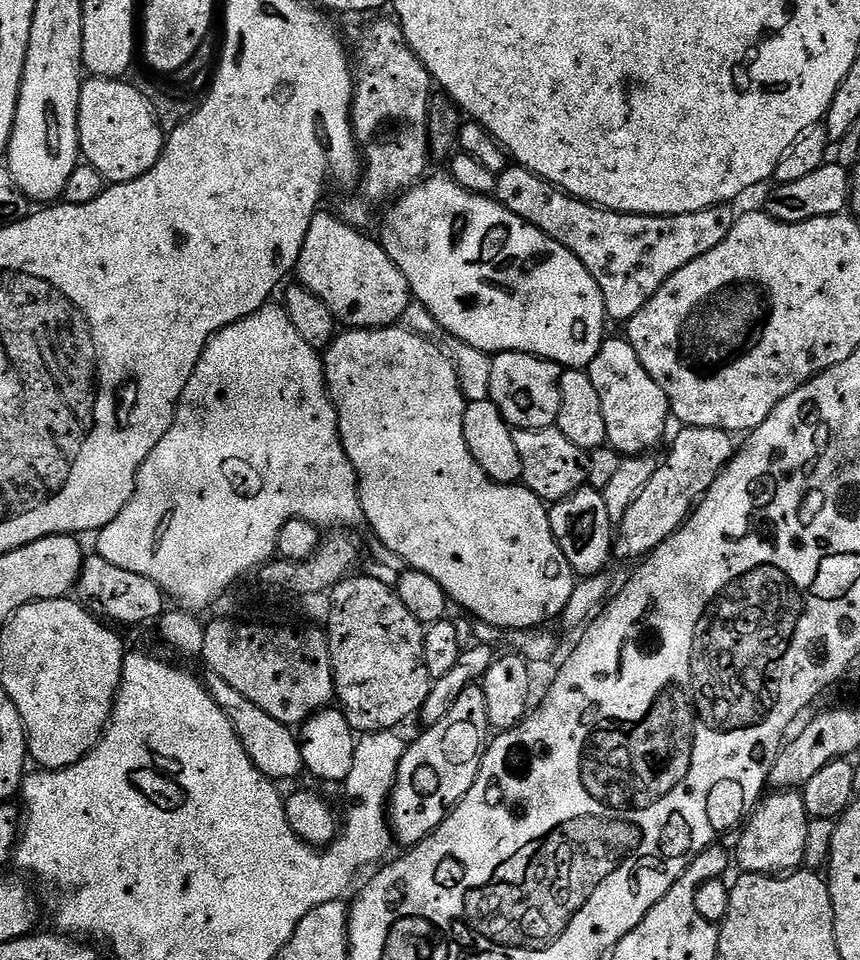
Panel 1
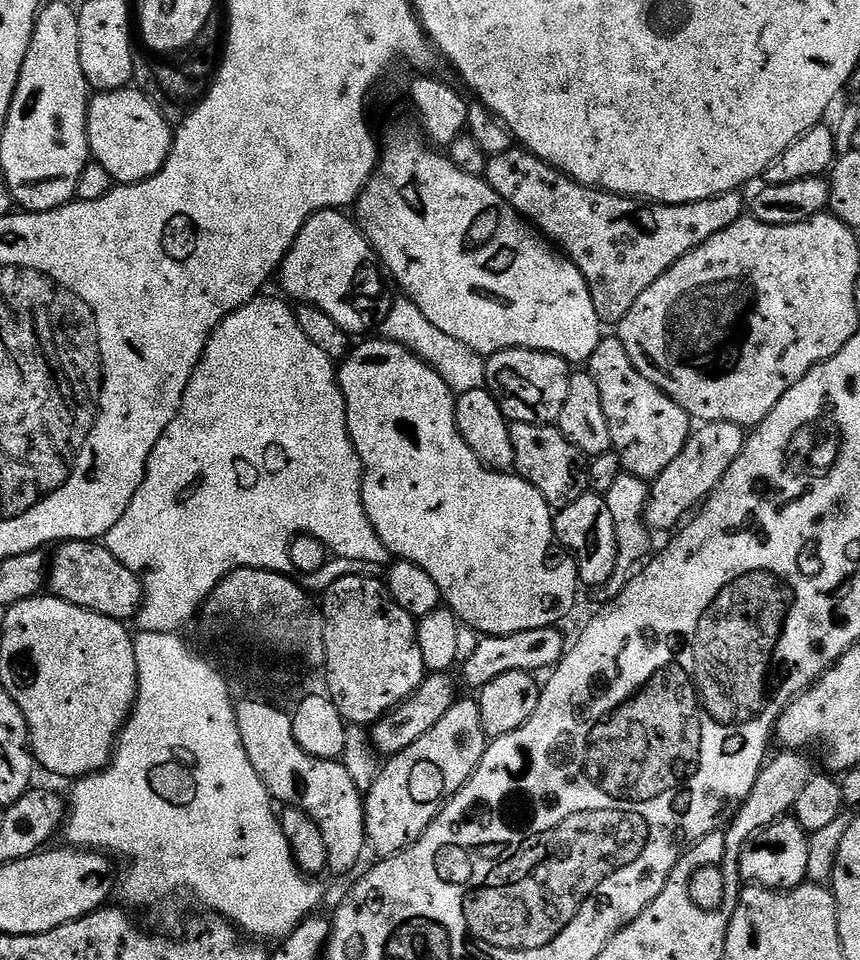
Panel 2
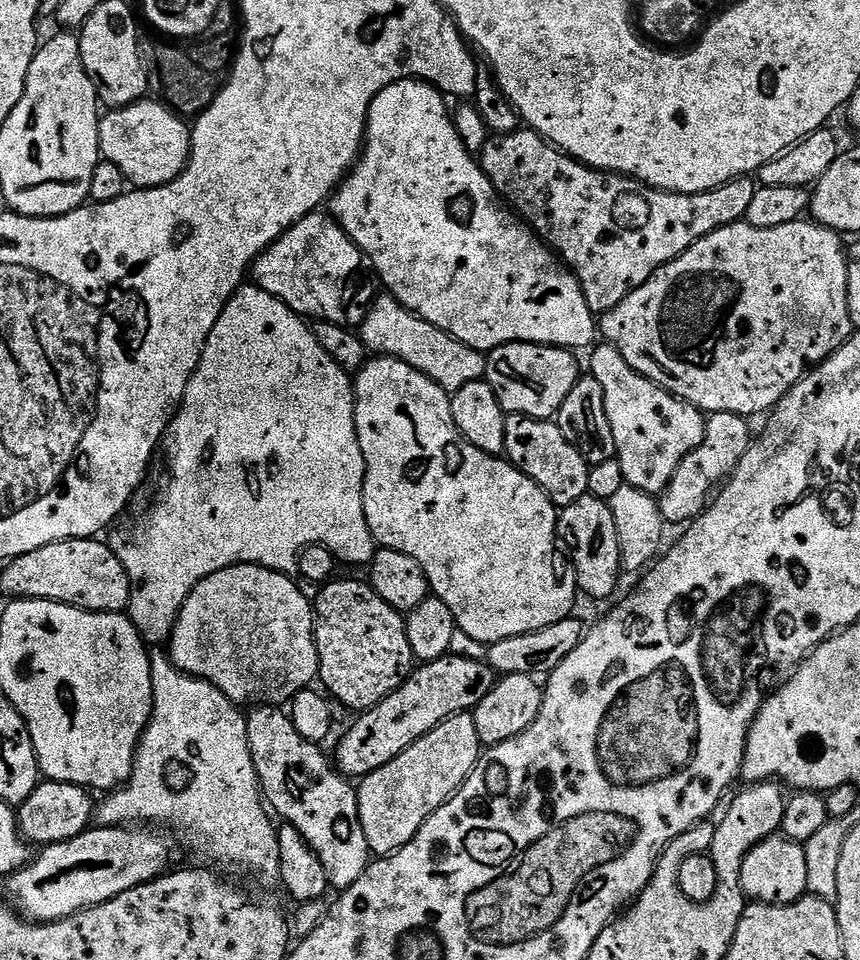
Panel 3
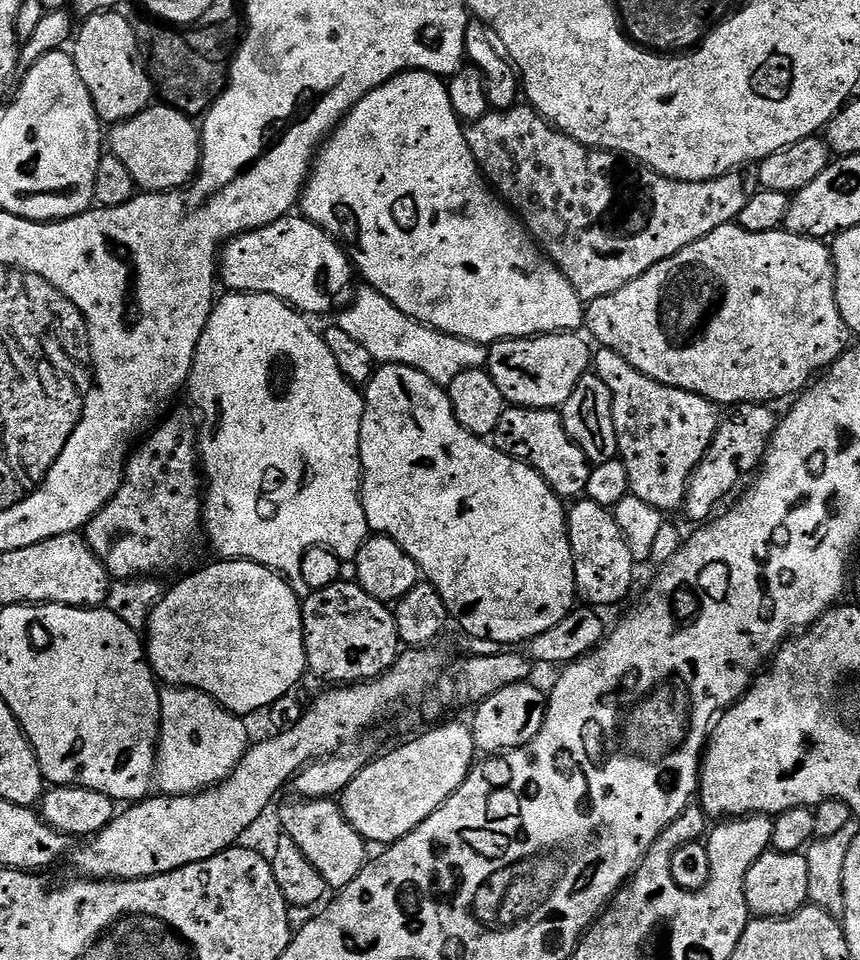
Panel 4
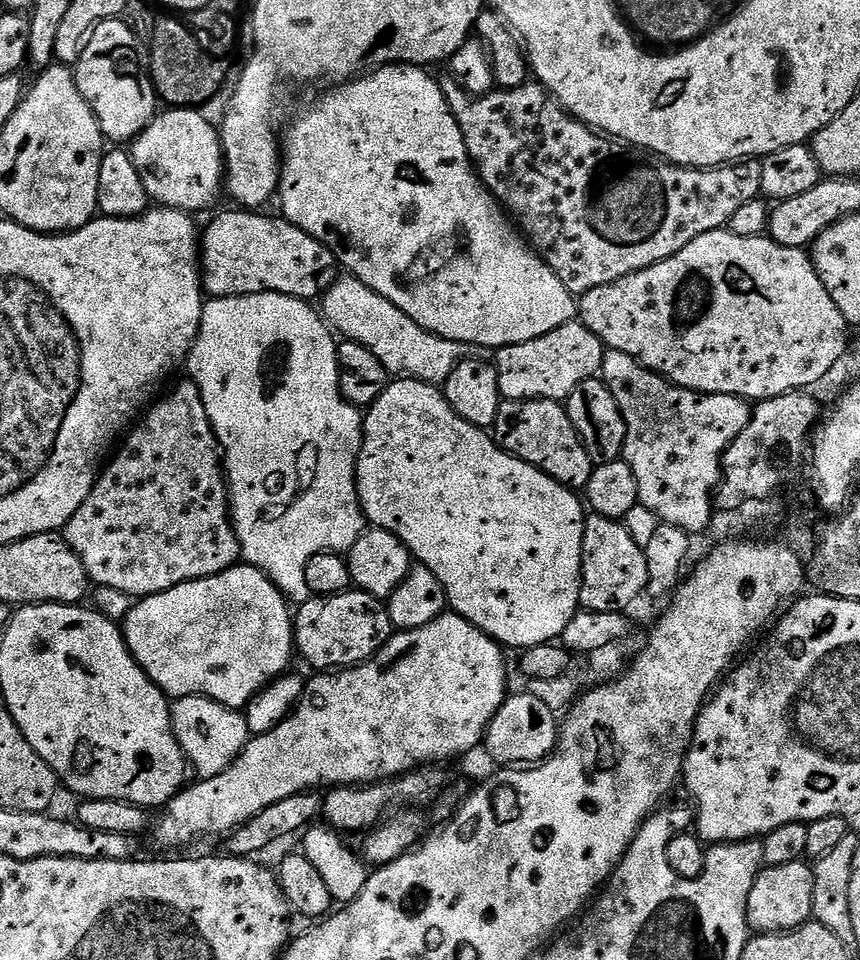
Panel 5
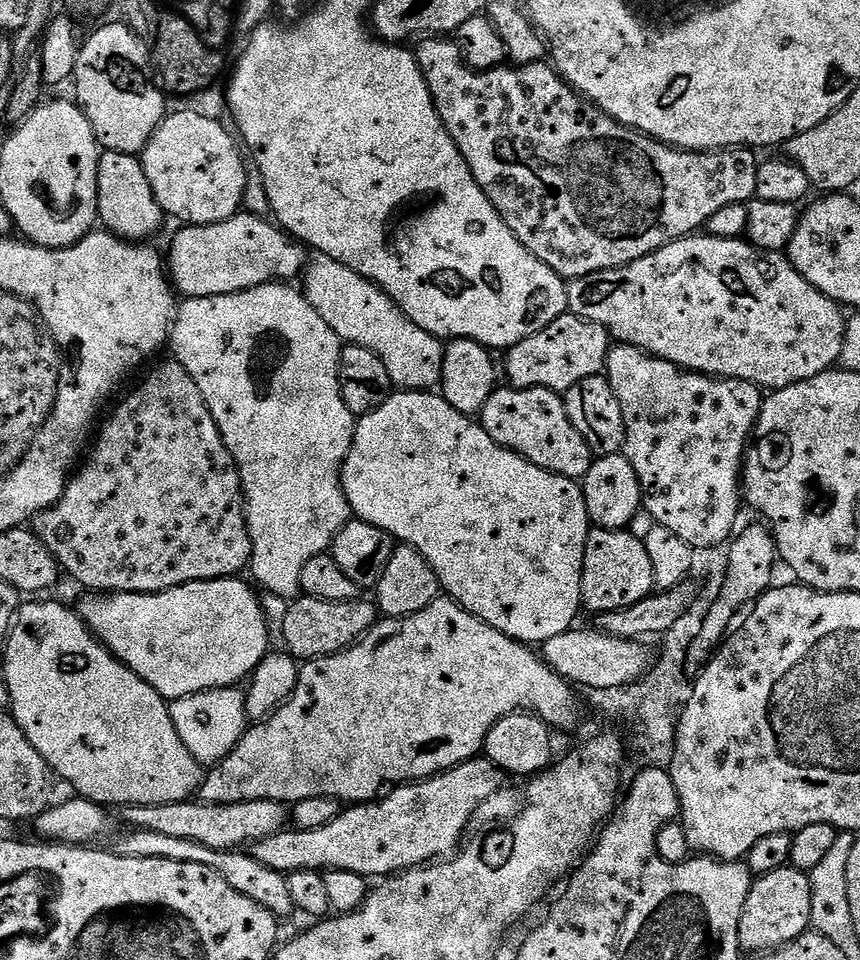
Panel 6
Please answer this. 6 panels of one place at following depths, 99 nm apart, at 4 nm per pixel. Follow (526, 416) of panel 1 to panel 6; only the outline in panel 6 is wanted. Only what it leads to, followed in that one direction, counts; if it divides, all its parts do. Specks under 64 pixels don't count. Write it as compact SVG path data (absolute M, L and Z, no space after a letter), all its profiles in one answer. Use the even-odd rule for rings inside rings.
M565 314L546 326L537 336L518 342L507 349L508 380L514 388L548 388L561 394L582 378L599 376L608 363L610 337L608 331L581 316Z

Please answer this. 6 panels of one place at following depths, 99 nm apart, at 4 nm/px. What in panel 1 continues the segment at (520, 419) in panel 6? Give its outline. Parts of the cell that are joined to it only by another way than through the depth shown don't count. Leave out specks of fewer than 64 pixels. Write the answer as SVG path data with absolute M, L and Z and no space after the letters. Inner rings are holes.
M521 428L514 431L514 446L518 446L518 458L522 462L523 487L529 488L540 500L564 500L587 485L588 453L574 446L560 428Z

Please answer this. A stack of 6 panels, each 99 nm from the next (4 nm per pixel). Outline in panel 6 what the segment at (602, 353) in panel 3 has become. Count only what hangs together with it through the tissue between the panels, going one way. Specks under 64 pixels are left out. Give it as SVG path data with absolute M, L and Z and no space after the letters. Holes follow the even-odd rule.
M617 343L609 347L606 375L610 386L614 390L614 398L618 398L618 406L622 406L622 418L624 419L624 447L622 454L634 466L634 474L640 483L640 495L642 497L643 511L650 513L657 525L666 527L671 533L682 538L692 547L710 548L721 547L729 543L730 537L737 531L736 515L742 509L742 469L744 466L744 454L748 451L748 445L752 439L752 431L756 429L756 423L760 417L762 403L761 389L745 380L726 380L715 376L704 376L701 372L688 372L679 368L676 364L666 362L642 348L635 348L629 344Z

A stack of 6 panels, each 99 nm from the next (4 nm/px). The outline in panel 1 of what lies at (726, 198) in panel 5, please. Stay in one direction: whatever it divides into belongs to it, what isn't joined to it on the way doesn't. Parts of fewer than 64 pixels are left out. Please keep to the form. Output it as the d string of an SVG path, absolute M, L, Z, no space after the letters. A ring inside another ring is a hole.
M509 166L496 177L495 199L518 218L542 230L554 242L562 242L598 282L609 321L627 322L654 298L654 294L682 266L714 250L734 226L737 218L728 204L719 204L694 214L677 216L635 216L612 212L585 200L574 198L561 188L546 182L538 174L519 166Z

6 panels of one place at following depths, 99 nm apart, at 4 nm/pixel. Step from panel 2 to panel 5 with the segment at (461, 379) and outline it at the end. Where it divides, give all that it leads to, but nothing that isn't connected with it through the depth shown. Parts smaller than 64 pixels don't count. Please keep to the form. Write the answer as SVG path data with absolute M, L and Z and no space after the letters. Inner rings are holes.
M351 274L333 280L328 291L323 293L323 300L324 316L341 332L341 337L366 346L393 377L442 386L450 378L454 366L465 359L465 345L419 328L394 306L394 302L382 298L382 294L370 290L370 286Z

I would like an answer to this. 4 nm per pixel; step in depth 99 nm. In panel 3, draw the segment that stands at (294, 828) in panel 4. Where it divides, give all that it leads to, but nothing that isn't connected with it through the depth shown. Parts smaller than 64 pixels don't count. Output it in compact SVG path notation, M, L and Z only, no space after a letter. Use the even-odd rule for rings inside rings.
M256 706L247 713L248 741L250 754L254 758L256 777L260 779L263 799L267 807L285 824L292 824L306 838L310 850L318 854L322 867L326 869L326 878L333 889L343 890L354 886L358 878L368 869L370 853L366 834L362 834L362 822L358 814L357 789L353 781L334 767L333 761L324 752L321 745L304 740L295 729L291 715L276 706Z

